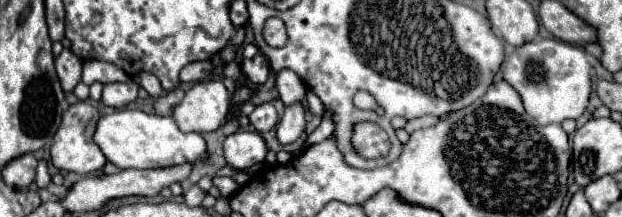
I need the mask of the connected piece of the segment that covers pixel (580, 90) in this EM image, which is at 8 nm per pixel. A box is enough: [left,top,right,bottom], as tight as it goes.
[504,38,592,124]

